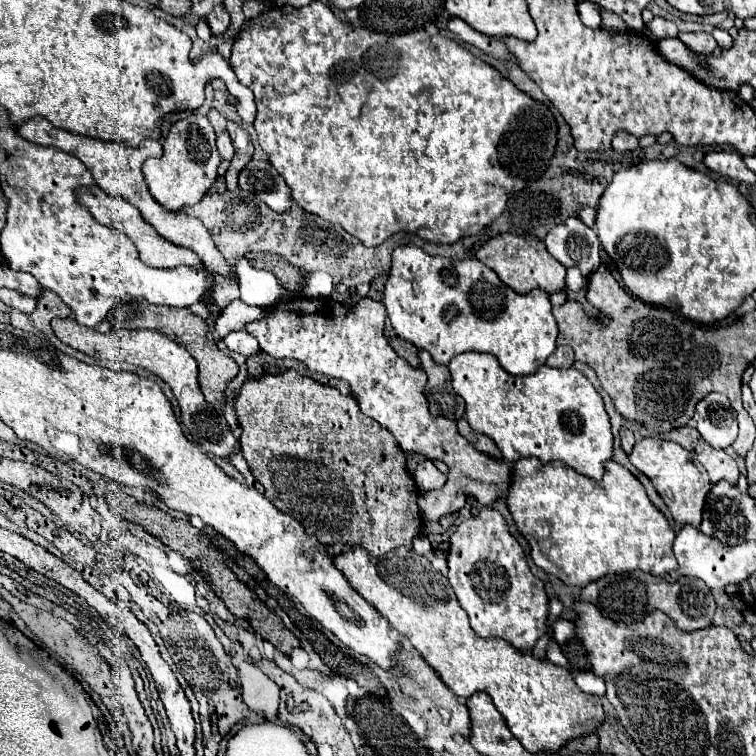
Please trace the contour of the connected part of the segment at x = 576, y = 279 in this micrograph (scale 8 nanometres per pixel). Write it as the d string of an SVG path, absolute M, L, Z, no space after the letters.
M569 268L567 276L565 276L565 288L571 292L577 292L583 288L583 284L585 284L585 278L575 268Z

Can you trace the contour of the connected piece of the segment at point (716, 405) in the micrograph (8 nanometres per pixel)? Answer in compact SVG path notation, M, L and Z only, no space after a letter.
M709 392L701 398L695 406L693 422L713 448L729 448L737 438L737 414L725 394Z

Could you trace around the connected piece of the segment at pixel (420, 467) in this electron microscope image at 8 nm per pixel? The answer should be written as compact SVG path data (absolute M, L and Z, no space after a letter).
M423 460L417 464L417 470L415 470L415 482L421 490L435 490L435 488L441 488L445 482L447 482L447 476L441 474L431 460Z

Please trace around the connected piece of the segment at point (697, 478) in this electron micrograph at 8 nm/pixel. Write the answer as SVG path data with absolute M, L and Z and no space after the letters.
M643 438L635 444L629 460L631 464L645 474L653 488L659 492L659 496L663 498L663 502L667 504L673 520L677 524L691 524L691 526L699 526L701 524L701 512L703 512L703 504L705 504L705 496L711 490L711 482L709 478L703 474L703 470L699 470L695 464L691 464L691 454L675 444L675 442L665 442L665 440L657 440L657 438Z

